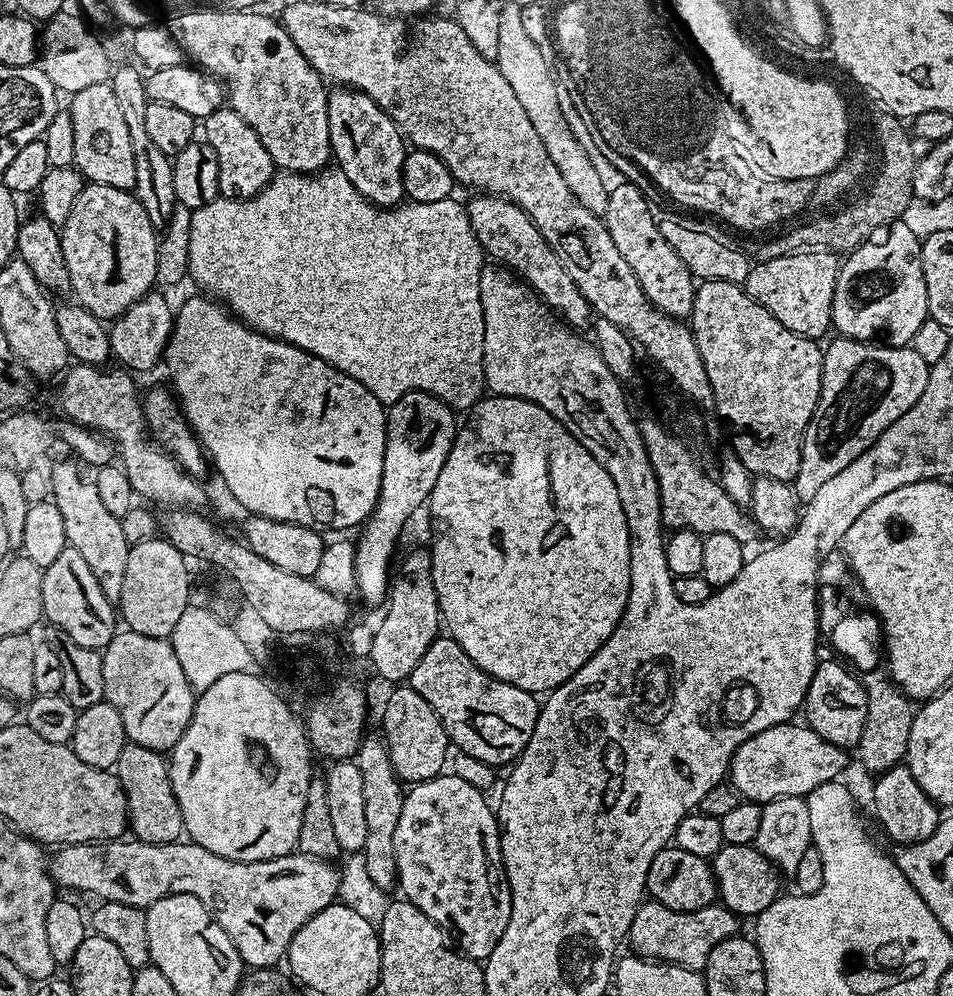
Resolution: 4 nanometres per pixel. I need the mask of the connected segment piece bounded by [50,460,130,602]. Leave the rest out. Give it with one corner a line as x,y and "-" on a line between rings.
64,460
61,464
51,465
52,477
51,499
62,514
62,526
66,526
67,547
78,550
78,555
90,566
94,578
98,578
98,586
102,586
102,594
110,601
119,601
122,594
122,582
126,579
126,558
129,545
122,534
120,517
110,514
106,505
100,500
95,483
91,479
84,480
80,473
79,463

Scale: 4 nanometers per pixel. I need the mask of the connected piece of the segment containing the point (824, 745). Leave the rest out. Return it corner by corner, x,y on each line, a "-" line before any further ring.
796,723
770,726
736,748
730,765
730,781
743,799
755,800
763,806
787,796
807,798
814,786
843,777
849,753
826,742
813,728

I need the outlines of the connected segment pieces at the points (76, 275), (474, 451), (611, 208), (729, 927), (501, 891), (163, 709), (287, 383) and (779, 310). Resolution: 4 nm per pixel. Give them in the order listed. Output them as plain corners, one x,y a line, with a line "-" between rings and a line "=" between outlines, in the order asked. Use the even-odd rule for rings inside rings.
85,183
82,194
78,194
78,202
74,202
74,210
70,210
70,218
66,218
60,232
60,241
62,254
66,258
66,270
70,270
71,295
87,312
94,314
99,320
115,320
127,308
134,306
134,302
153,291
157,283
158,232
152,227
150,218
146,218
146,210
142,210
132,192
123,192
114,186
=
488,394
476,401
470,415
468,425
457,431
446,466
442,466
442,474
438,474
438,482
434,482
434,490
427,503
427,507
432,508
433,518
440,523
440,533
436,541
430,544
430,551
442,624
447,635
456,640
458,646
462,646
462,650
466,650
469,658
486,674
533,694
547,694
582,670
582,666
586,666
588,659
606,643
620,624
630,594
628,519
622,510
622,502
618,502
618,486
614,486
610,474
606,474
594,454
587,452
565,430
564,425
552,419
534,402
517,396
=
620,184
617,188
613,187
608,193
608,206
602,214
602,219
606,230
610,230
610,238
614,238
614,246
618,246
618,254
622,254
622,258
626,258
626,262
630,262
642,290
648,296
648,301
661,308
667,316
691,317
692,307
696,301
697,281
694,279
692,271
686,266
686,262
682,262
682,258
678,258
678,254
674,254
670,242
666,242
666,238
662,238
660,220
652,213
652,208
648,205
643,190
636,184
=
649,899
641,903
640,909
634,914
634,922
626,940
629,945
632,943
631,951
646,960
677,964
689,968
692,972
703,973
710,958
710,950
714,950
718,942
737,935
741,931
739,923
741,924
741,921
736,913
719,903
706,906
697,912
679,912
=
441,774
433,780
412,784
405,791
402,818
398,818
398,827
394,830
396,879
398,888
404,891
401,892
403,899
418,906
426,918
443,928
464,955
483,962
494,946
498,946
498,938
502,938
512,913
512,895
500,849
500,823
496,820
493,805
488,805
487,798
470,781
448,775
=
120,630
112,636
102,658
105,701
122,715
128,740
161,754
171,751
193,717
196,697
172,644
167,639
=
196,294
200,296
192,296
185,302
174,316
174,327
172,330
172,337
168,340
168,345
164,351
164,358
162,361
163,367
168,367
168,376
172,379
171,387
174,389
176,400
182,405
184,417
190,422
191,429
199,437
200,444
207,453
207,459
214,462
214,472
224,479
224,484
228,487
228,492
245,508
245,513
254,516
265,516
271,520
281,520
282,522
290,522
291,524
301,524
307,528
315,528
317,530
325,530
324,528
353,528
359,529
364,521
372,515
372,511
376,508
376,500
380,496
380,483
382,482
382,466
384,465
384,455
386,454
386,430
388,429
388,422
386,419
385,405
378,402
378,398
374,398
374,394
370,394
370,390
366,390
366,386
362,386
362,382
358,382
354,378
350,378
346,374
342,374
334,366
330,366
326,362
322,362
322,358
318,358
314,354
310,354
306,350
294,347
293,344
287,344
281,340
276,340
272,336
267,336
261,332
256,332
253,328
243,324
241,320
237,320
223,304
217,302
215,299
209,298
204,294
=
833,252
792,254
770,262
753,263
742,287
750,298
770,310
786,330
819,341
820,335
832,328
834,286
838,282
840,265
841,261

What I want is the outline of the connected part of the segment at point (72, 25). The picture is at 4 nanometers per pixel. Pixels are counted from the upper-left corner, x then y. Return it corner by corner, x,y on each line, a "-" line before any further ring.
71,11
59,12
42,28
42,39
38,44
38,67
50,78
57,93
71,94
86,90
86,86
103,84
110,76
108,52
95,36
93,25
83,15
71,16

